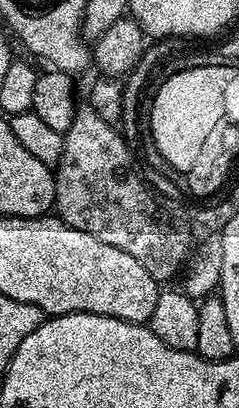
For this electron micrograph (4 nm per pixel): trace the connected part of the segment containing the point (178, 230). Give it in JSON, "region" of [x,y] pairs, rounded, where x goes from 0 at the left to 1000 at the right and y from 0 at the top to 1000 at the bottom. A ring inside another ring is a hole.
{"region":[[[351,255],[322,267],[293,314],[264,331],[259,382],[226,409],[230,522],[293,559],[377,569],[393,588],[427,588],[427,598],[460,598],[561,627],[653,694],[699,694],[686,689],[732,672],[736,681],[808,620],[808,566],[782,542],[715,534],[603,458],[515,326],[473,301],[427,294],[385,260]]]}

